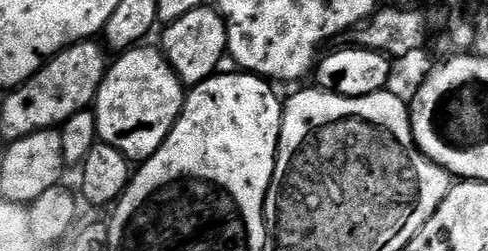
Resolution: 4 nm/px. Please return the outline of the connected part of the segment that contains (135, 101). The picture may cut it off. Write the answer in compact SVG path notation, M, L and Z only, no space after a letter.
M136 45L122 52L119 60L108 66L93 104L98 138L116 147L128 161L142 161L157 153L183 112L183 80L158 46L147 46Z

